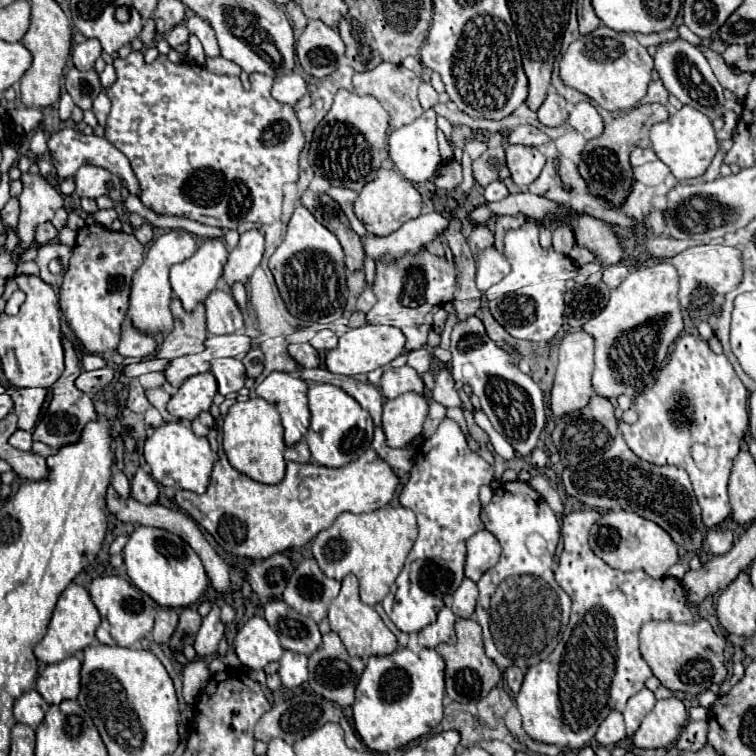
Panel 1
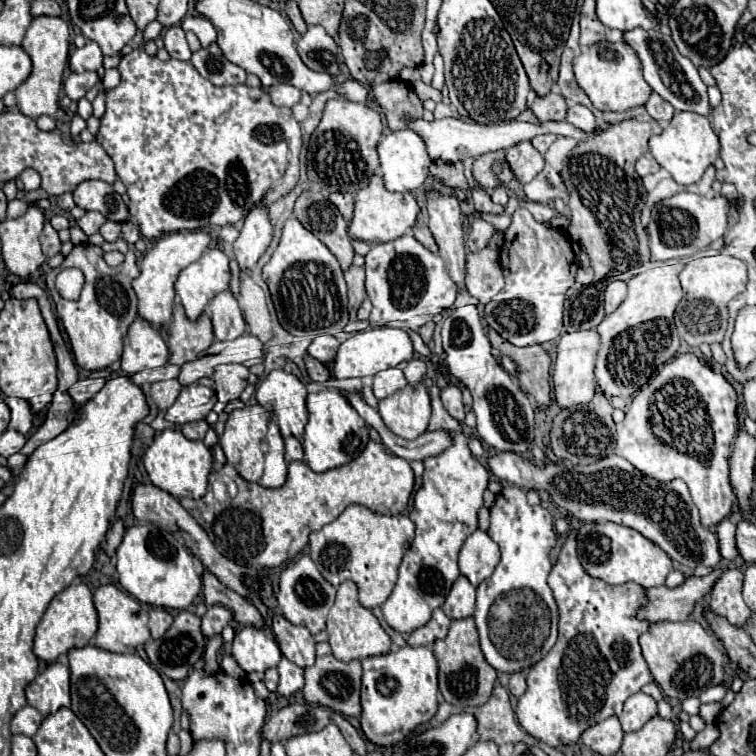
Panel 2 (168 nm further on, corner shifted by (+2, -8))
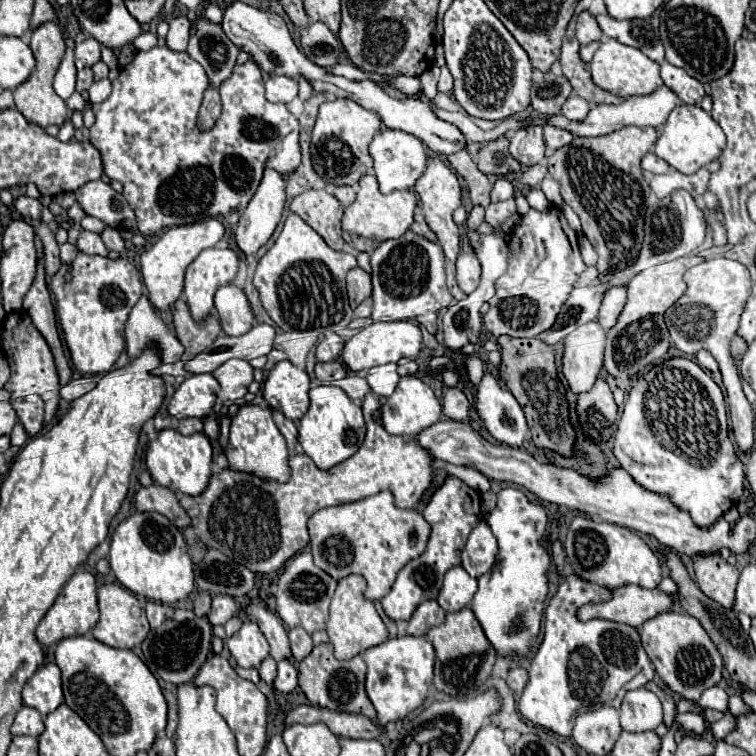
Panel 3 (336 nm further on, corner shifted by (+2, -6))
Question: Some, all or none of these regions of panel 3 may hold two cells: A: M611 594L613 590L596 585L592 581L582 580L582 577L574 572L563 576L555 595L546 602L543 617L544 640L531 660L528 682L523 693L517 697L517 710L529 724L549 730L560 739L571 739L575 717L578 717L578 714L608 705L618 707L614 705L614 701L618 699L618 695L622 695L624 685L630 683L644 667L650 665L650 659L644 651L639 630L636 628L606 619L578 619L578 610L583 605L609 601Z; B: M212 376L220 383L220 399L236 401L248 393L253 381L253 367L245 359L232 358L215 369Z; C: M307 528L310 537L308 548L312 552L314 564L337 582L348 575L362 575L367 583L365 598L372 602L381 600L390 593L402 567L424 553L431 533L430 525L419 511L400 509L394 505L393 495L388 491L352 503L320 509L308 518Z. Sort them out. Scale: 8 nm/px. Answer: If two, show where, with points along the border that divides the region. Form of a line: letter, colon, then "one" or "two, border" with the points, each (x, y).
A: one
B: one
C: one

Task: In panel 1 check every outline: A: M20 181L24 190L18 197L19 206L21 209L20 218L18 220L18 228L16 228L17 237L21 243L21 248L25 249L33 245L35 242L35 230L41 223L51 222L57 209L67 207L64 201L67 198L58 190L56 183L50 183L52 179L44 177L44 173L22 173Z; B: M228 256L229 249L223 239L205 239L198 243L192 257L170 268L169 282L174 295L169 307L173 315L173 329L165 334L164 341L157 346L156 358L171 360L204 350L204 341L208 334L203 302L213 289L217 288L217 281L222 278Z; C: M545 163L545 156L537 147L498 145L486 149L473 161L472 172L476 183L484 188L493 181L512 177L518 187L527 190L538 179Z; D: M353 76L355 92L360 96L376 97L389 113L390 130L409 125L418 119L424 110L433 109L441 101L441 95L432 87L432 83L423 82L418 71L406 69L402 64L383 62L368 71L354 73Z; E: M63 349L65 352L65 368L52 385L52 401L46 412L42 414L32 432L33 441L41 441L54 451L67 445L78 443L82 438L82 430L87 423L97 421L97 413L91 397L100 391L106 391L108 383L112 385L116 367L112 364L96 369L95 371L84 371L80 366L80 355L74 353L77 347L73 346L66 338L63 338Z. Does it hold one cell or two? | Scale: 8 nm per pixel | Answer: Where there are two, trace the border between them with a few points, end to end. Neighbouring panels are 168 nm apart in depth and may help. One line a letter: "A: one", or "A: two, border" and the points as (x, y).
A: one
B: two, border (173, 295), (188, 311), (197, 304), (202, 304)
C: two, border (505, 146), (504, 159), (511, 176)
D: two, border (422, 81), (418, 85), (417, 96), (419, 105), (423, 110)
E: two, border (82, 369), (74, 383), (91, 396)

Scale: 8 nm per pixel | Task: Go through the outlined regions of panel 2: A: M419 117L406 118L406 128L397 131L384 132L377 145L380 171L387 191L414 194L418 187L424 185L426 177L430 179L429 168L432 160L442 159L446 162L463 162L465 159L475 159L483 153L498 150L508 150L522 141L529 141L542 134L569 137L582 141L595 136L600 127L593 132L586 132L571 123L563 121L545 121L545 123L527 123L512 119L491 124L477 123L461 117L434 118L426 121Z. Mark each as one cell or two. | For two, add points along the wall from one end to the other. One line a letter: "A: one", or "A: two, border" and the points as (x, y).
A: two, border (406, 128), (410, 128), (419, 136), (425, 144), (426, 153), (433, 159)

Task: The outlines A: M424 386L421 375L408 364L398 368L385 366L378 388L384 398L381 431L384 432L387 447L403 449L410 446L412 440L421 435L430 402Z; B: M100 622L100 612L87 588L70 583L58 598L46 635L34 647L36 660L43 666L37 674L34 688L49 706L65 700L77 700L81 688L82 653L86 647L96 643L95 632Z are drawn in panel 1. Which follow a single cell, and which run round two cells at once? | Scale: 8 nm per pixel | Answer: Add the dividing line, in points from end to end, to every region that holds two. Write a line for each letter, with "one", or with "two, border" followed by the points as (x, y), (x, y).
A: two, border (426, 395), (408, 391), (394, 398), (384, 399)
B: two, border (81, 655), (68, 656), (59, 662), (43, 666)

